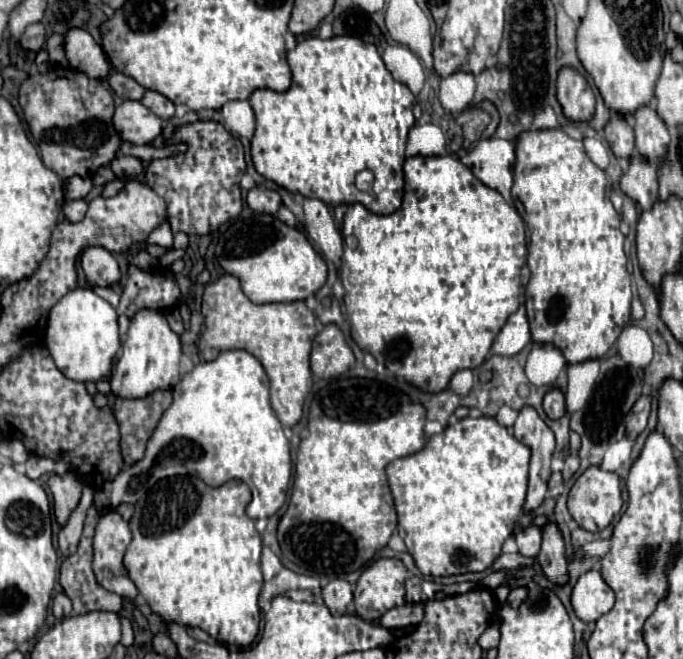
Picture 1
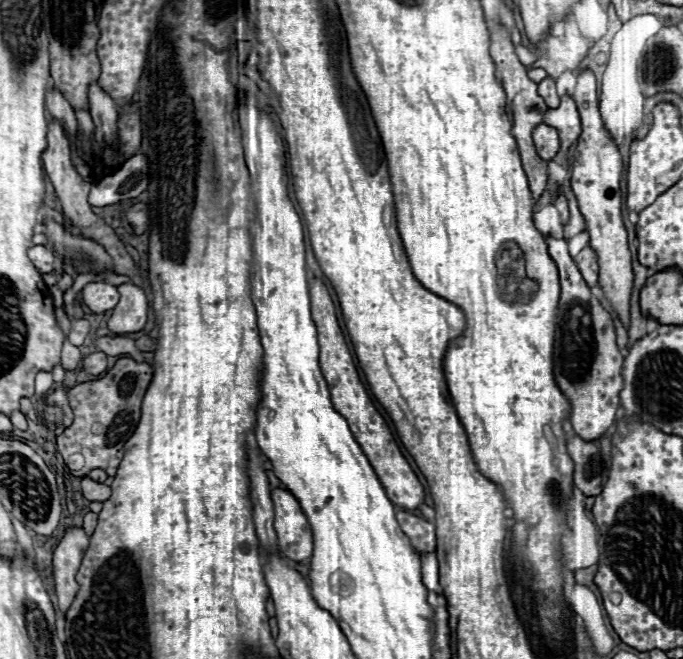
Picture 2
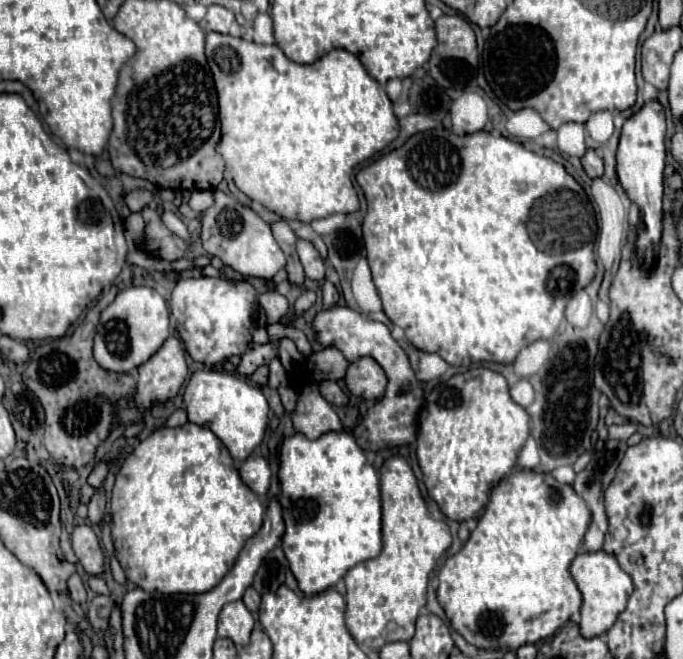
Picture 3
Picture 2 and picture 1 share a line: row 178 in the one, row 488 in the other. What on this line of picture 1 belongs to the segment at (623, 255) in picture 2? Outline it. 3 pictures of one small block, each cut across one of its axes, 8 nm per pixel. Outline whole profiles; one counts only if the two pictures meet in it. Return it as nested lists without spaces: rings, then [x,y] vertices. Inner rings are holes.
[[[590,466],[584,474],[580,474],[580,478],[576,480],[576,484],[572,486],[568,494],[568,510],[572,518],[578,522],[580,528],[588,532],[604,530],[614,520],[614,516],[620,512],[620,508],[622,508],[622,492],[620,492],[618,474],[606,472],[598,466]]]

